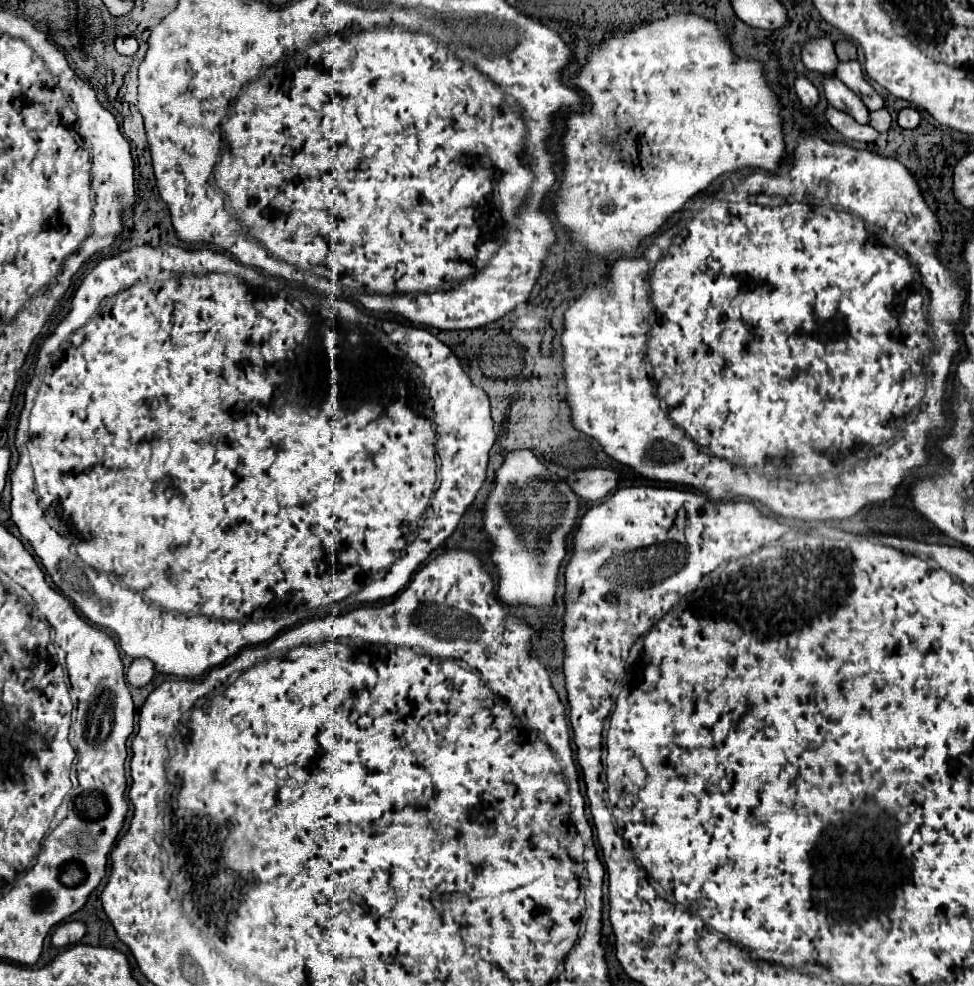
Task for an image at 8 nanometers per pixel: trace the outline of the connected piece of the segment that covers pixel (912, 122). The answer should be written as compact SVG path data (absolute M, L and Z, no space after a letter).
M908 106L908 108L900 110L900 114L898 114L900 128L916 128L918 122L920 122L920 112L916 108Z

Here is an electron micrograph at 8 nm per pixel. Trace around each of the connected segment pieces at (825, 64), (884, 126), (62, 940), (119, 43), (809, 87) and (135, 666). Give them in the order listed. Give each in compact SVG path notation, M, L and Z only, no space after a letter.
M810 38L802 44L802 62L806 68L820 74L834 74L834 68L838 66L834 44L828 38Z
M880 108L880 110L874 110L870 112L870 122L868 122L874 130L878 132L886 132L890 128L890 114L886 108Z
M72 920L72 922L64 922L60 924L54 934L52 934L52 944L56 948L68 948L74 946L82 940L82 936L86 934L86 924L80 920Z
M126 36L126 38L116 38L116 50L124 56L130 56L138 50L138 42L134 36Z
M798 76L796 82L794 82L794 88L796 88L796 94L798 94L800 104L804 108L810 110L810 108L814 108L818 104L818 100L820 100L818 90L816 90L816 86L806 76Z
M136 658L126 674L126 678L132 686L144 686L152 680L152 676L154 676L154 664L146 658Z

